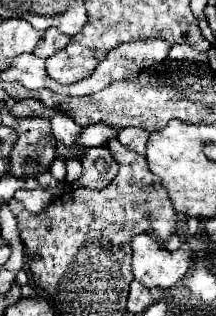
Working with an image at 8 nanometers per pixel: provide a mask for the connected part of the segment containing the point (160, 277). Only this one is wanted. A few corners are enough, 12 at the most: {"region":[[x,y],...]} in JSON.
{"region":[[146,234],[132,240],[132,274],[170,288],[188,272],[186,244],[170,252]]}

